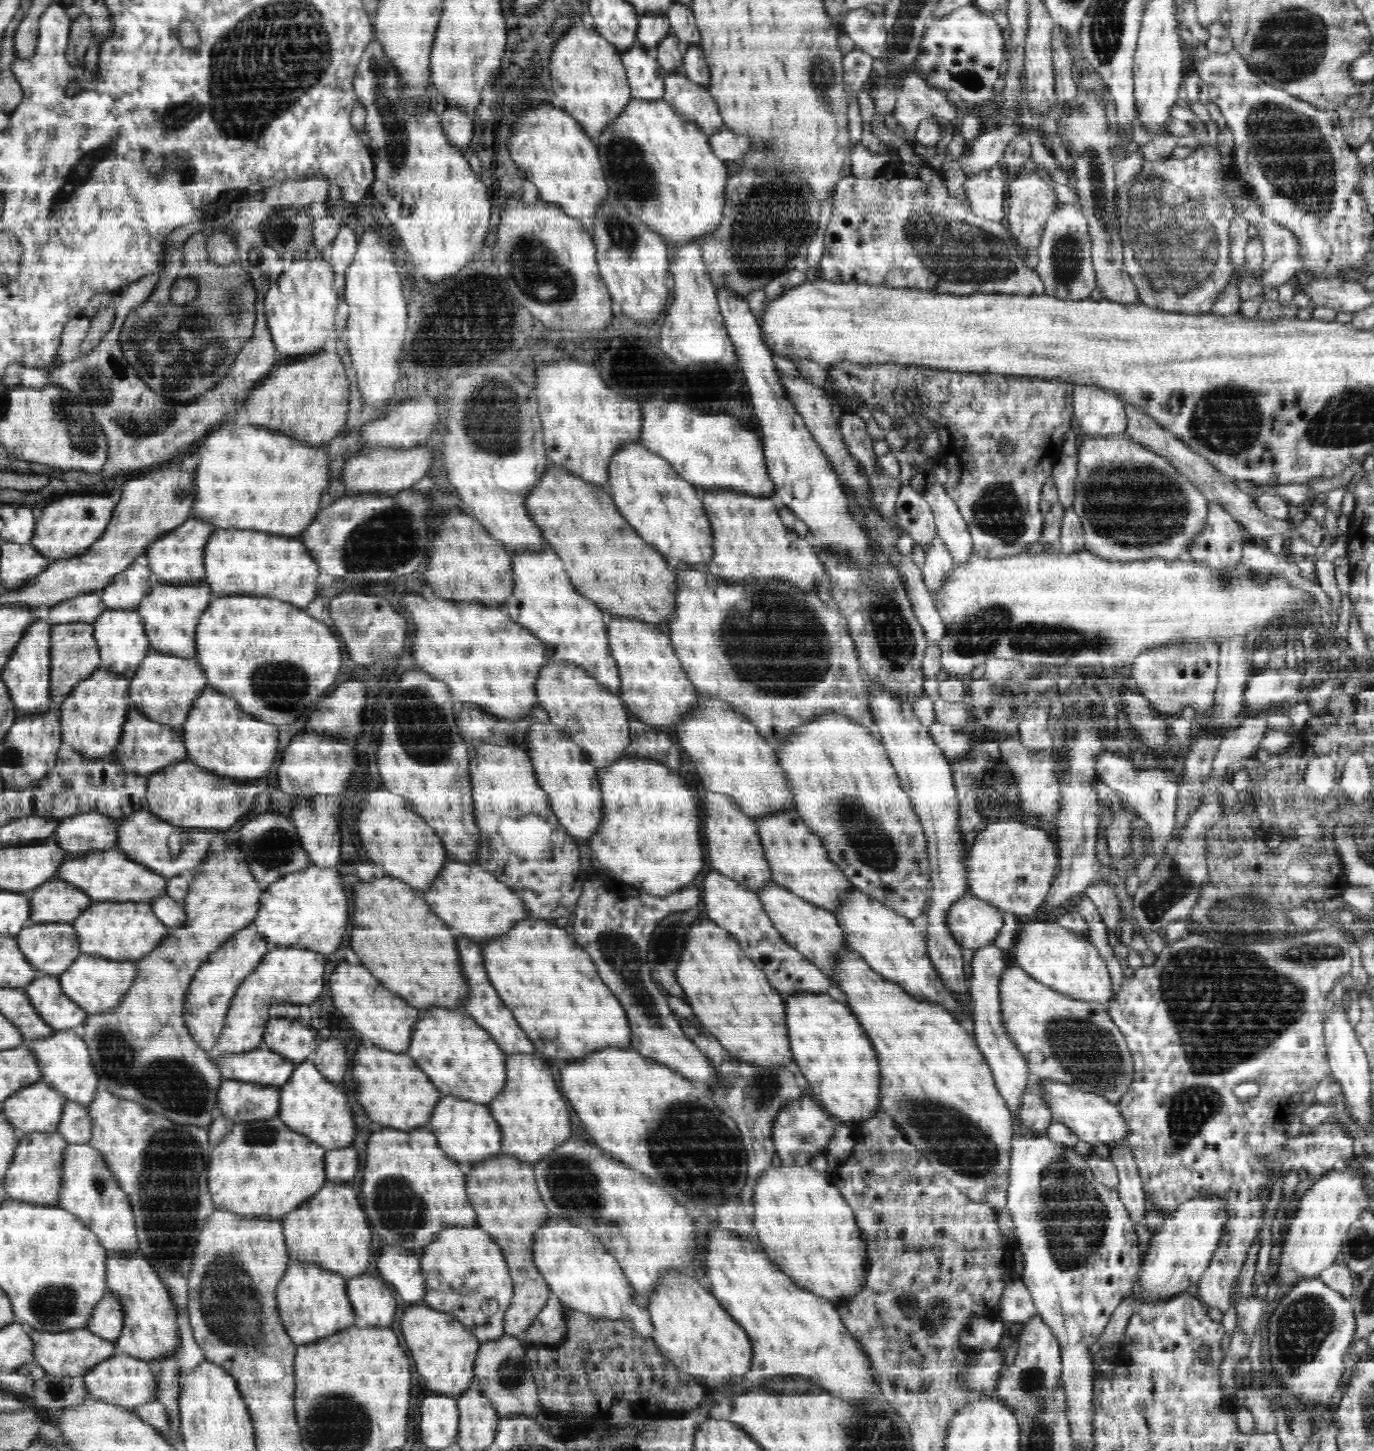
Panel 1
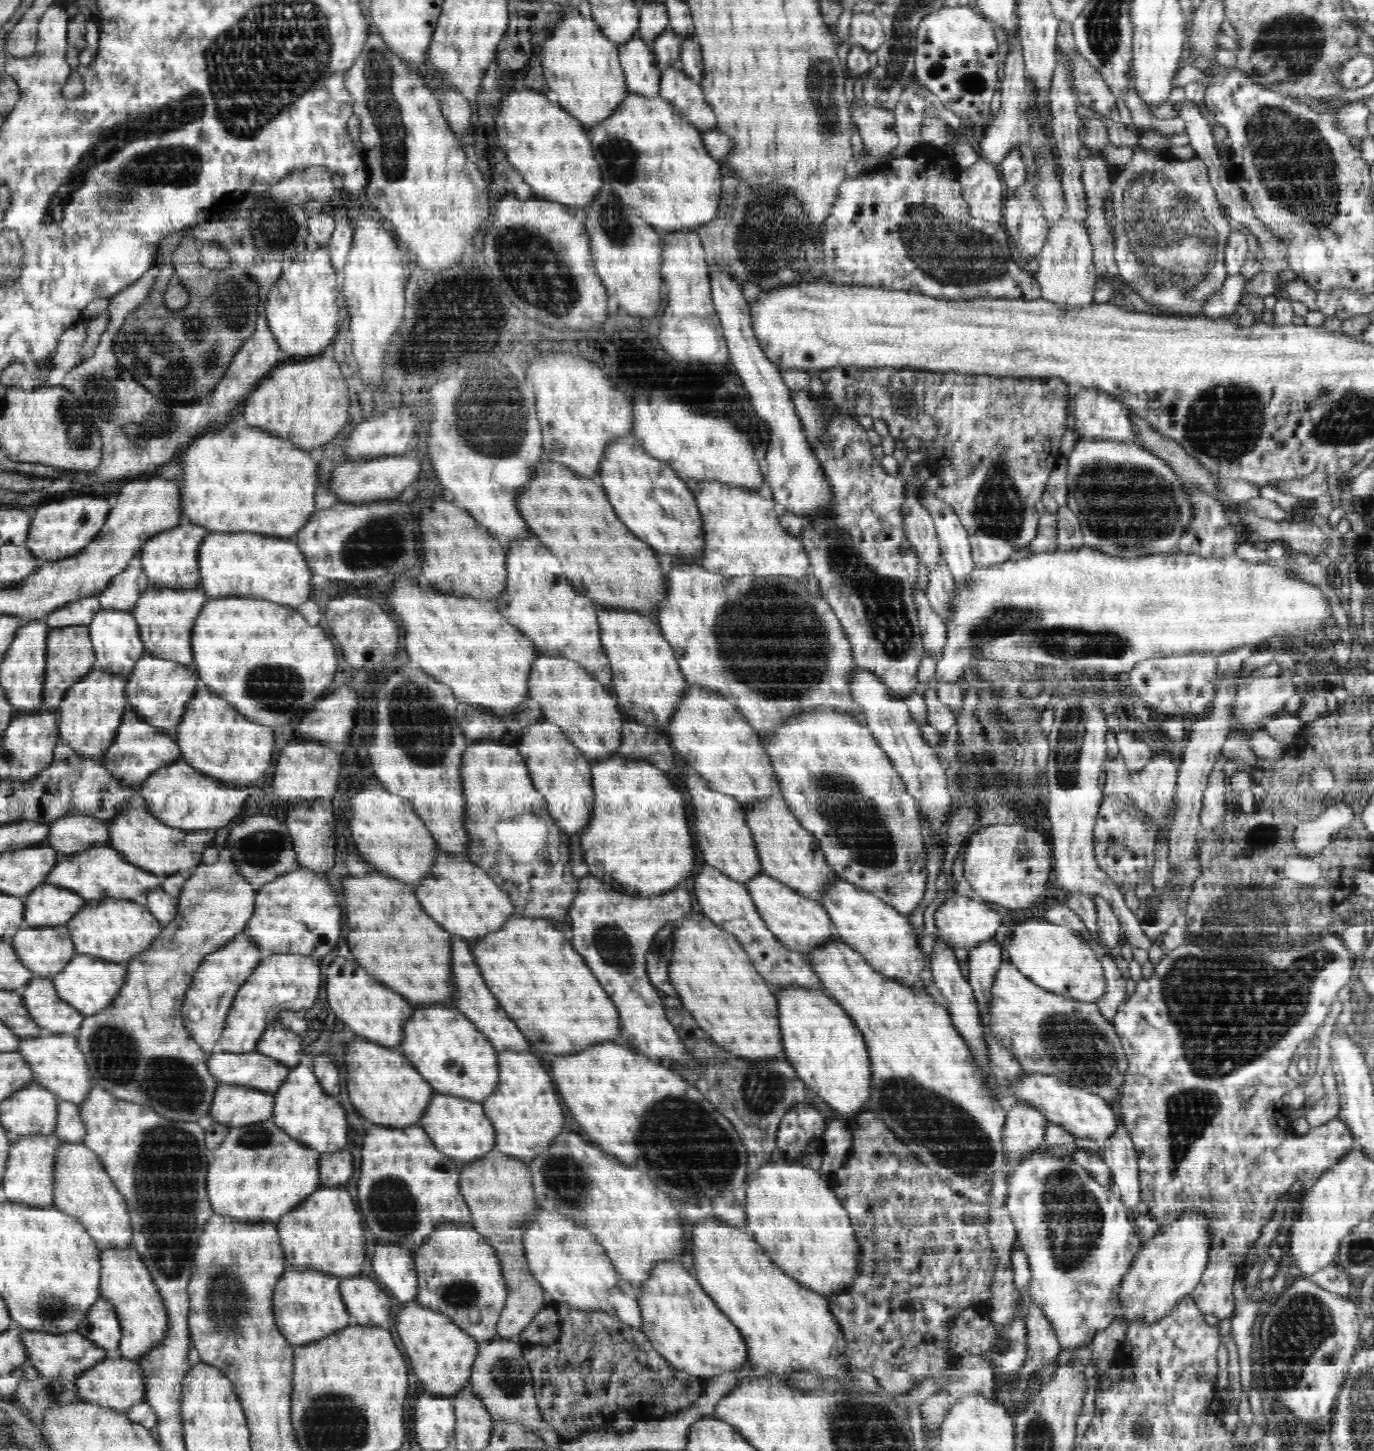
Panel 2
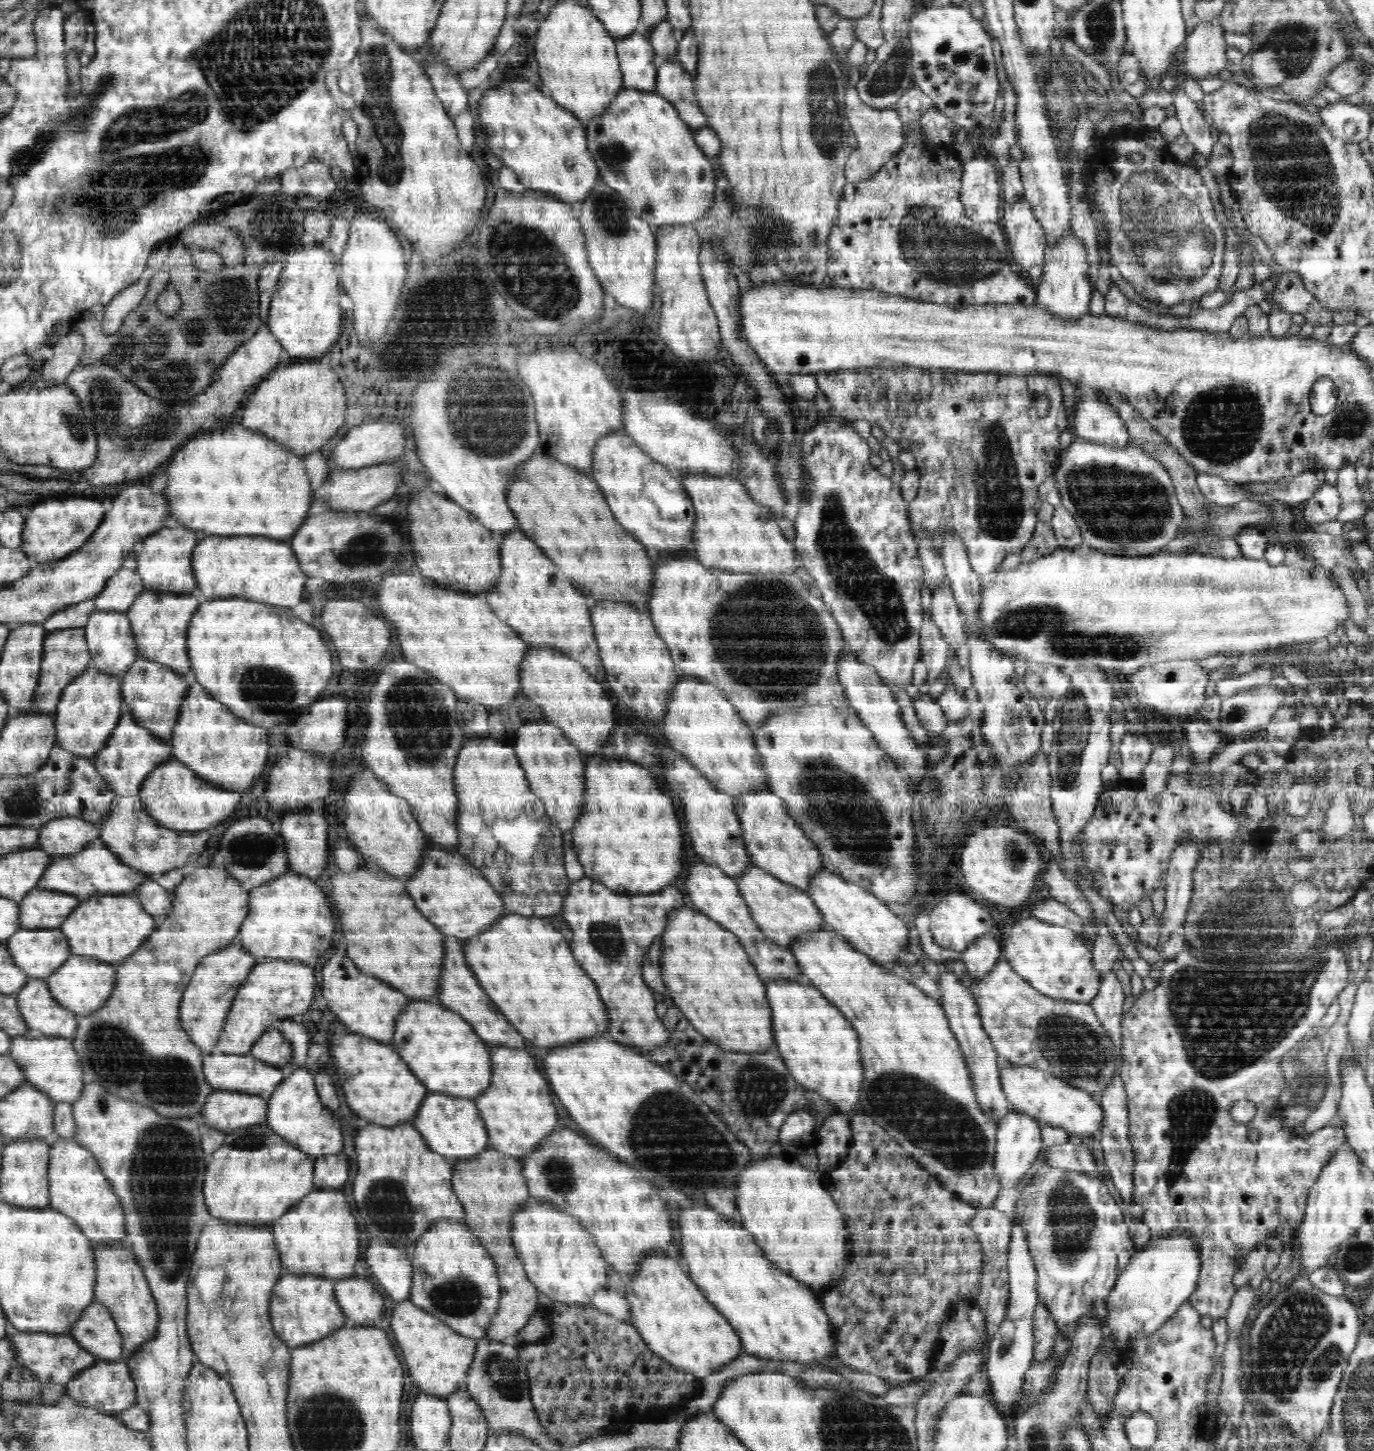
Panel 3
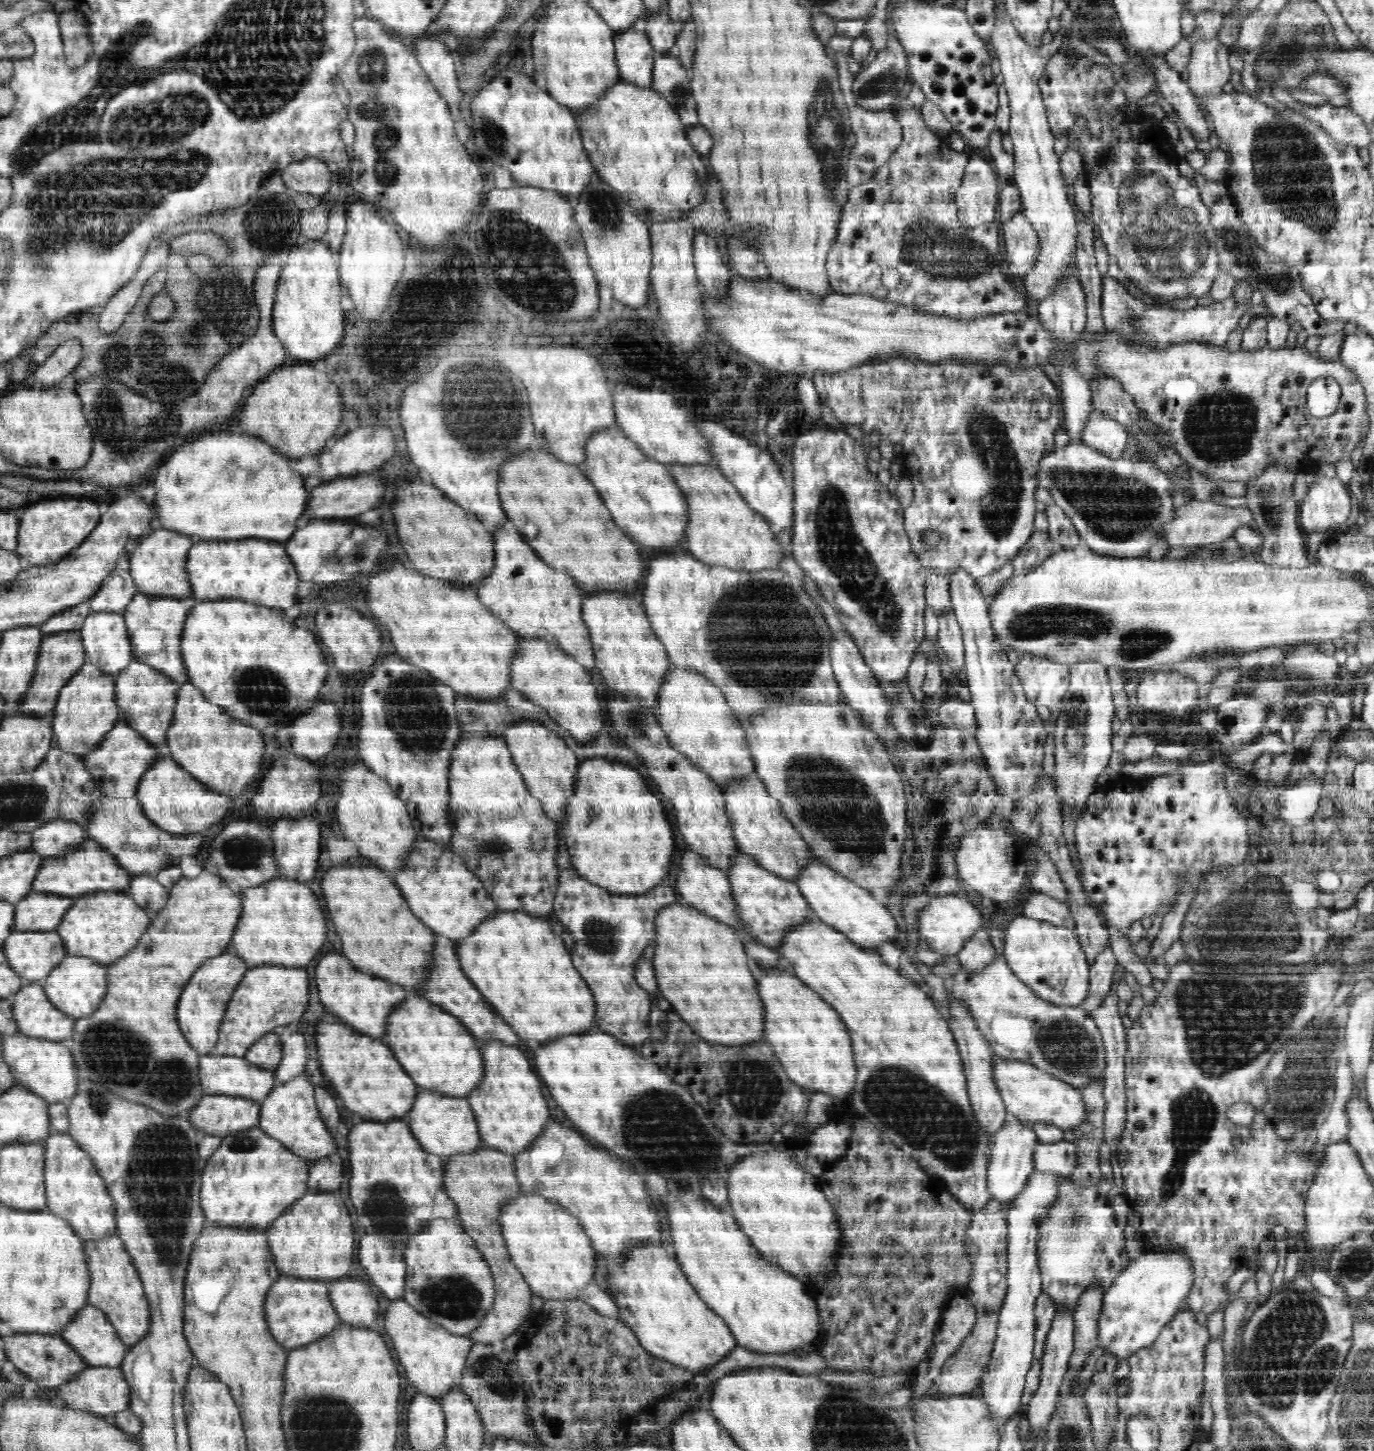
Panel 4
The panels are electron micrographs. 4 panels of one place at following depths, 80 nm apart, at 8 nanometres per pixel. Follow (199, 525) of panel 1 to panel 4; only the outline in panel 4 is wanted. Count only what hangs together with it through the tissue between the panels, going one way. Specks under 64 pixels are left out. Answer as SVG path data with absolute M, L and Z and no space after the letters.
M159 527L154 529L148 536L143 536L142 540L134 543L130 548L124 563L133 575L137 583L137 592L149 593L170 597L192 597L192 583L189 580L186 562L189 558L189 550L196 540L185 533L174 532Z

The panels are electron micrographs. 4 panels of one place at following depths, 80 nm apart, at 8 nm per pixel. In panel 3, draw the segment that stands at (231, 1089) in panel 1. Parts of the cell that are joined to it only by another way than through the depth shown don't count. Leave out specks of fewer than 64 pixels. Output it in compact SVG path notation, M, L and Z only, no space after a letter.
M216 1090L210 1094L200 1115L208 1128L228 1134L252 1124L265 1122L268 1099L253 1093Z

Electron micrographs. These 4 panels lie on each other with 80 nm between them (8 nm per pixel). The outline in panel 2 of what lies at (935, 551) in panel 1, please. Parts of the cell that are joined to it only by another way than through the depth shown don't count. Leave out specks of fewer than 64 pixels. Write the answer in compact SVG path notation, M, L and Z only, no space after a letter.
M940 554L940 562L934 566L932 572L928 572L925 595L934 612L937 612L938 616L942 617L944 624L947 622L947 608L949 607L954 588L955 580Z

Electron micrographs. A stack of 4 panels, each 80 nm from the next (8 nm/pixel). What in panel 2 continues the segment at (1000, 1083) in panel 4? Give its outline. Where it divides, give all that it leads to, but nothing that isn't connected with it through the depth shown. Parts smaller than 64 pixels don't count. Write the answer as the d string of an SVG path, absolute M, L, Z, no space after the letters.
M1024 1074L1020 1082L1014 1086L1014 1096L1023 1100L1028 1106L1039 1110L1049 1123L1062 1125L1078 1138L1105 1141L1118 1132L1116 1111L1105 1098L1083 1088L1062 1082L1052 1075Z

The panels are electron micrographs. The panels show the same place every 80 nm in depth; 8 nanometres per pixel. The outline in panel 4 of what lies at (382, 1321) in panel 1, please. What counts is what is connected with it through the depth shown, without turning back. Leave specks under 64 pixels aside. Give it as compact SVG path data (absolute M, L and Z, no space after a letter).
M356 1278L334 1280L330 1284L330 1298L342 1324L370 1328L380 1314L378 1298L368 1284Z

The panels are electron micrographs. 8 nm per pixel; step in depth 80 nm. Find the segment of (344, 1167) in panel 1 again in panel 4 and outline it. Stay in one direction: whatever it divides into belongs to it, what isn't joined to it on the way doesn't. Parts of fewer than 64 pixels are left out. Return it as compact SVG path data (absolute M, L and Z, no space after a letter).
M338 1153L318 1159L310 1167L309 1192L339 1191L343 1176L343 1162Z

